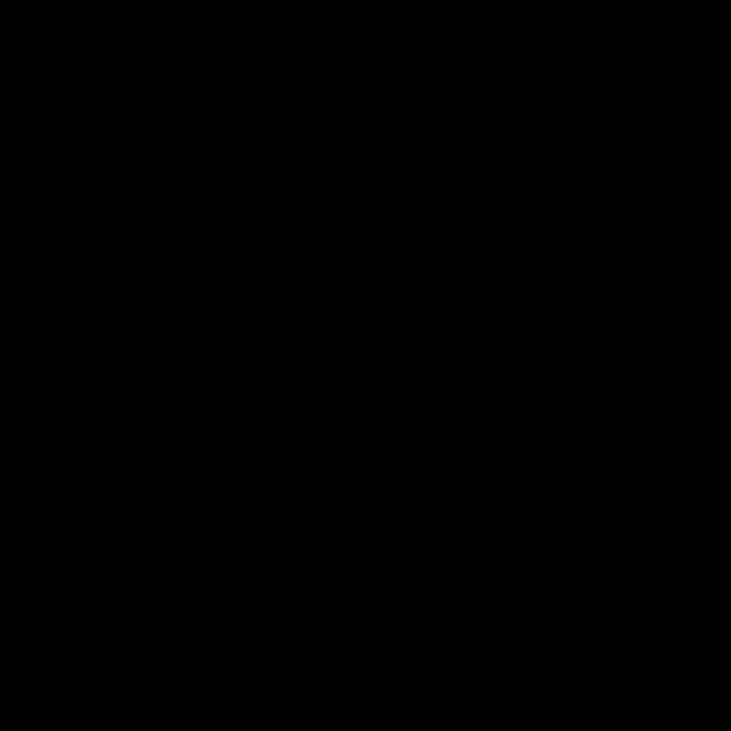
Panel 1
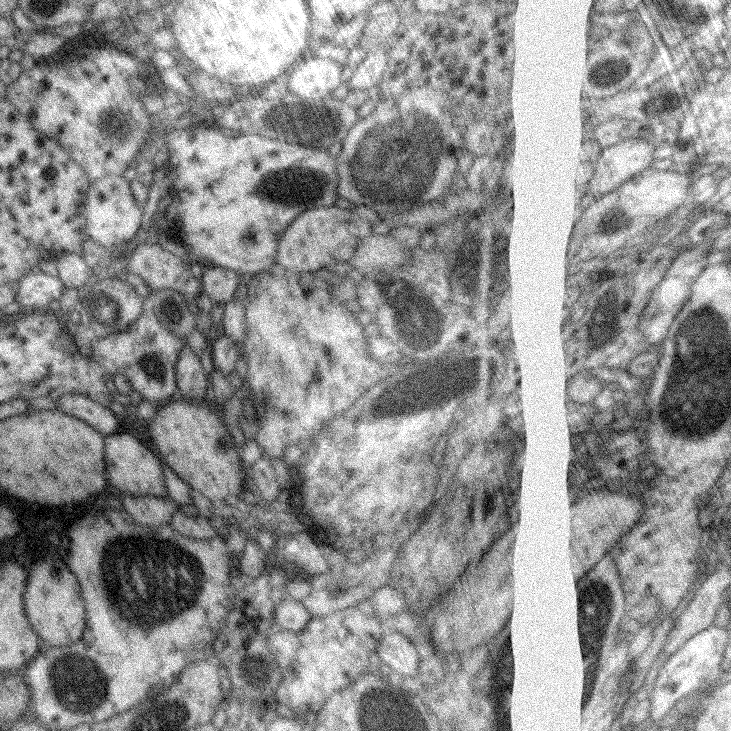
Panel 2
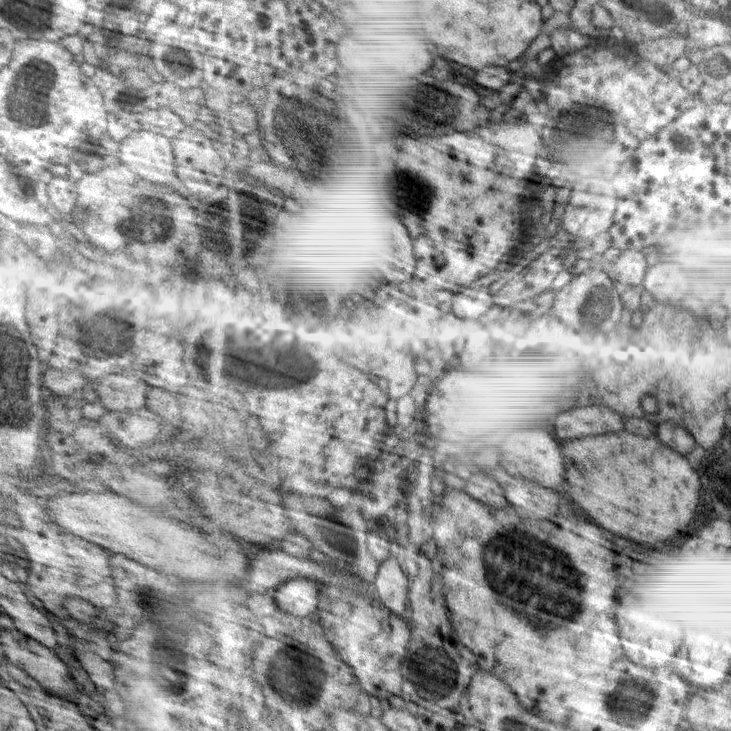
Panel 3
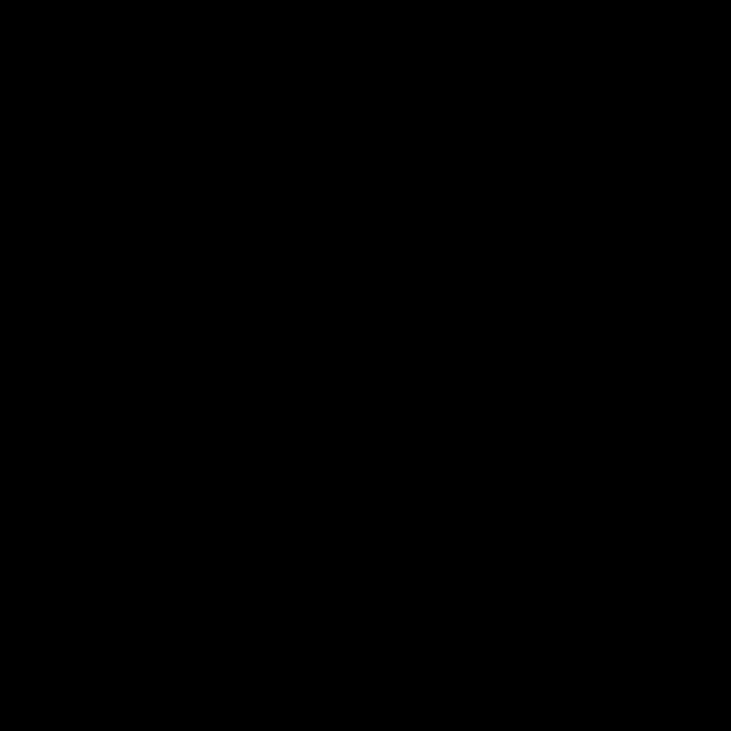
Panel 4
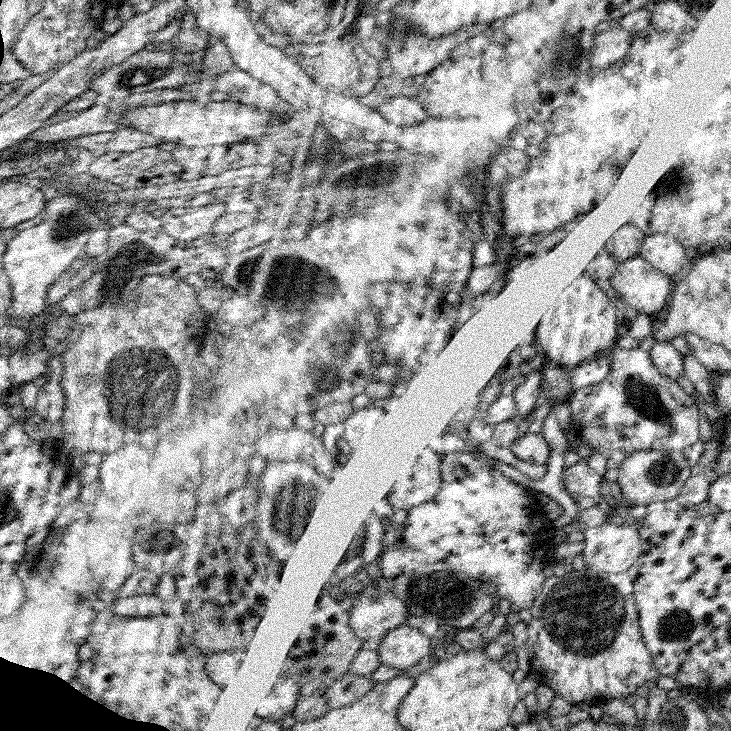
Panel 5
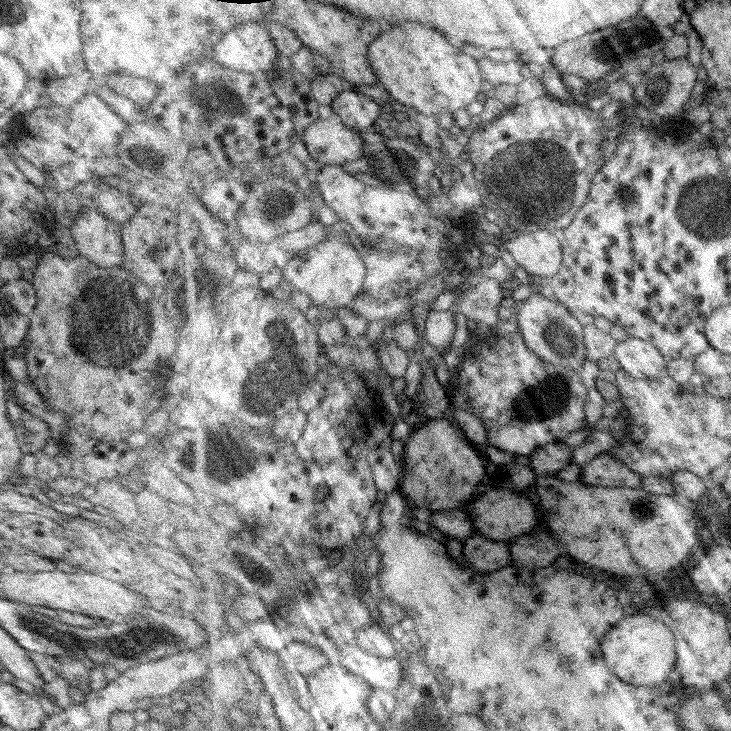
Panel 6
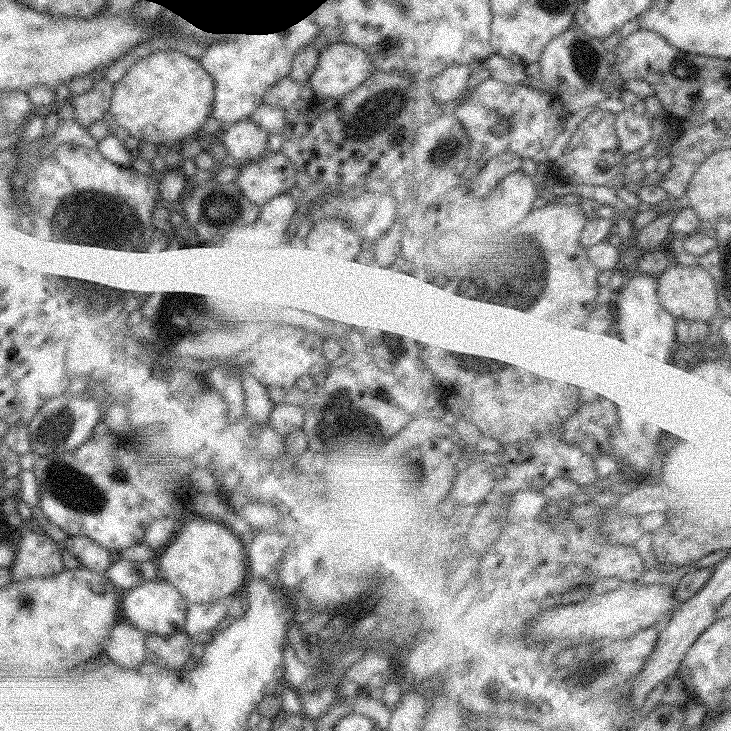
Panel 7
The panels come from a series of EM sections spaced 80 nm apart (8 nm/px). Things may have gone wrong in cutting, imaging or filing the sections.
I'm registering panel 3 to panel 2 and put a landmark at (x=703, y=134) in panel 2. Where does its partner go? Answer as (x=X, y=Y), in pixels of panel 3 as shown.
(x=83, y=135)

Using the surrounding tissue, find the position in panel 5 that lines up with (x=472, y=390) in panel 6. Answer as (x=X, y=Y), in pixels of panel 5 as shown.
(x=588, y=402)

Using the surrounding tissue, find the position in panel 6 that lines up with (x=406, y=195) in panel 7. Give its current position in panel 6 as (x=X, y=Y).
(x=196, y=188)

